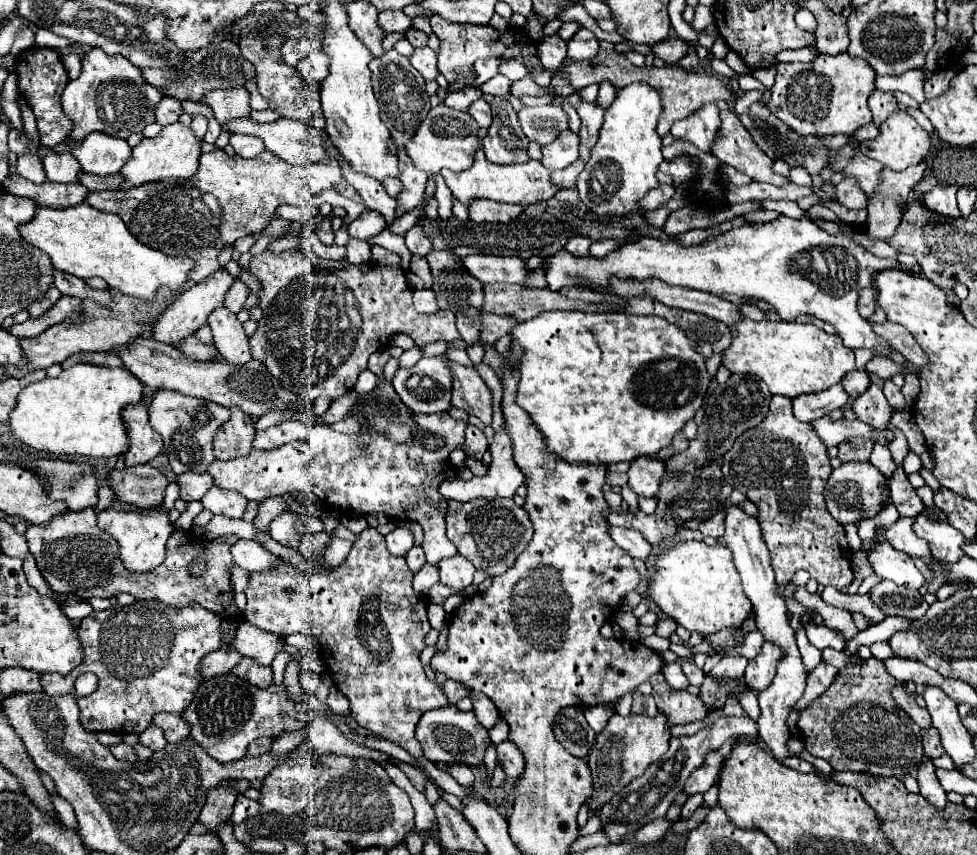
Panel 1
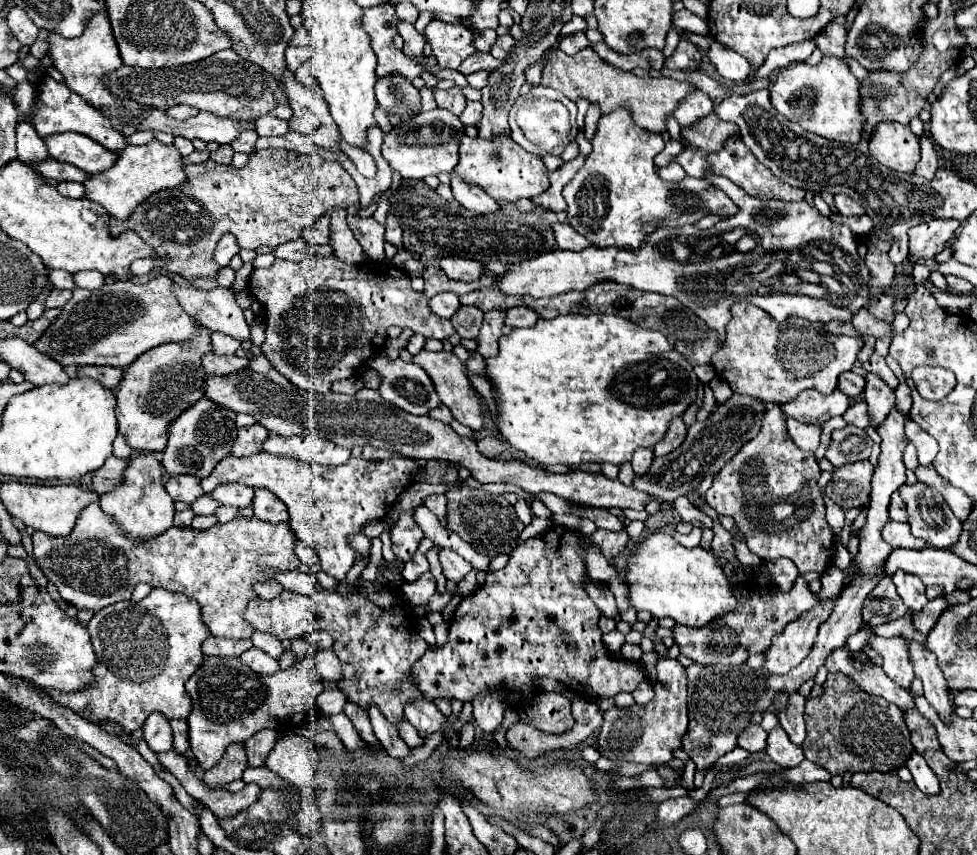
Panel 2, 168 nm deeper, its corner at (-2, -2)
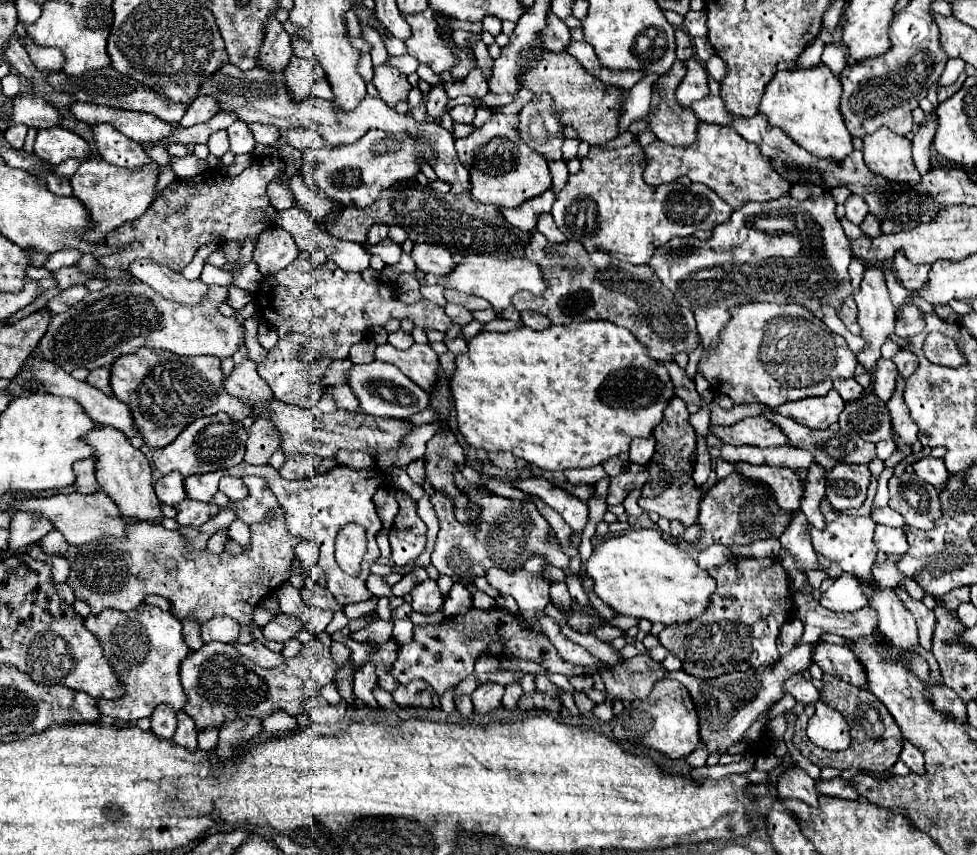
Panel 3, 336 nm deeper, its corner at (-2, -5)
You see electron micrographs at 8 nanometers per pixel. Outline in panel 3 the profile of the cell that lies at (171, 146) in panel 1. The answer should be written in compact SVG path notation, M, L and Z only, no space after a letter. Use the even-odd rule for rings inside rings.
M87 159L79 165L75 175L71 177L73 195L85 203L85 207L91 211L93 221L97 227L85 235L87 241L103 241L107 233L115 231L123 223L137 221L149 205L155 199L155 185L159 177L159 163L151 161L147 169L119 169L115 165L109 165L101 159Z

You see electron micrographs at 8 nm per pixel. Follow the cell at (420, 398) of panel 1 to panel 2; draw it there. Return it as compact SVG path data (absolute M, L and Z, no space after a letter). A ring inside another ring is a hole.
M375 354L371 358L371 368L377 370L379 378L381 378L381 384L379 384L379 394L381 398L399 408L399 410L405 410L405 412L411 412L411 414L417 414L417 416L423 416L423 414L429 414L429 410L433 410L435 406L439 406L439 396L435 394L435 388L431 386L431 380L427 378L425 370L421 366L415 366L413 362L403 362L401 358L397 360L389 360L387 354Z

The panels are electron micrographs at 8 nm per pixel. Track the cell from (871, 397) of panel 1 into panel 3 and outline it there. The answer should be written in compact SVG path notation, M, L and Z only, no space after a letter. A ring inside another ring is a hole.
M879 359L873 373L873 393L883 403L887 403L895 391L895 377L897 377L895 363L891 359Z

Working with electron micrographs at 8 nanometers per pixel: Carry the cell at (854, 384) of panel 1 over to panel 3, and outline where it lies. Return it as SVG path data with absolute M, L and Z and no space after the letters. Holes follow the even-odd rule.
M853 377L851 379L835 379L833 389L837 389L837 393L843 397L843 401L855 401L863 393L863 387Z

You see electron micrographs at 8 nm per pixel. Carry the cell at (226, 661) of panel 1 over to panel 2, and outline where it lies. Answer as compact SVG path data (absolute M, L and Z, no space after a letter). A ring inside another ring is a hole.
M209 636L203 642L203 654L207 654L207 656L241 656L251 646L253 646L251 640L231 640L231 638Z

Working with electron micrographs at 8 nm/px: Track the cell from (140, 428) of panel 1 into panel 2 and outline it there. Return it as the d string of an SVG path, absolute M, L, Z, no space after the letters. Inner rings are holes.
M201 328L199 338L195 342L175 342L175 344L163 344L157 348L147 350L147 354L141 354L127 370L123 372L123 378L117 386L117 422L119 432L127 438L129 446L139 452L161 452L167 444L167 428L169 424L189 406L193 406L199 398L205 396L205 370L201 364L201 358L209 352L213 352L209 330Z

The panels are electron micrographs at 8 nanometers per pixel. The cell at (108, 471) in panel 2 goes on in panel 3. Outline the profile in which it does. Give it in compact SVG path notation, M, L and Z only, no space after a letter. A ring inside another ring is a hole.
M93 457L77 461L75 463L75 473L77 473L77 479L75 479L77 493L101 491L101 485L95 481L95 459Z

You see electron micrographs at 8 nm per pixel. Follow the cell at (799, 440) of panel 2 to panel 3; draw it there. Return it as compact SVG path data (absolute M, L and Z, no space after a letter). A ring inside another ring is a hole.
M747 417L731 427L711 427L711 431L723 441L731 445L757 445L761 449L789 445L787 437L771 425L765 417Z

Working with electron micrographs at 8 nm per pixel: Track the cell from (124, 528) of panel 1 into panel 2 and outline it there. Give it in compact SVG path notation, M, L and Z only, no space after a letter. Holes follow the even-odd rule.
M139 454L139 456L131 456L129 458L129 466L121 478L121 484L117 484L111 492L103 494L101 496L101 502L99 502L101 510L109 516L115 518L115 522L131 536L131 538L155 538L159 536L159 532L167 530L173 526L173 500L171 496L163 490L163 482L161 482L161 464L155 460L153 454Z

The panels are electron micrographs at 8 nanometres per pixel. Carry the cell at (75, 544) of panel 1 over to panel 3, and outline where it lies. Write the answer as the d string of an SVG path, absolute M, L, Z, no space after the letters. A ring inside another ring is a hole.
M279 511L269 523L253 523L249 527L251 527L251 541L247 547L241 549L241 553L235 555L231 555L227 549L223 549L219 555L213 555L207 547L191 551L189 539L185 535L181 535L179 531L169 531L157 523L131 523L127 525L127 533L123 537L103 537L103 541L95 541L95 545L81 545L81 547L69 545L61 537L61 533L53 529L39 541L39 545L45 551L45 555L67 559L67 563L73 569L69 571L67 585L73 589L77 599L85 601L91 607L91 613L101 613L103 609L129 611L139 607L145 595L157 593L171 601L171 613L181 621L195 619L199 625L203 625L211 617L229 615L235 621L239 621L241 631L251 633L251 629L257 627L253 621L253 611L257 609L259 601L271 591L271 587L275 589L289 579L293 549L299 543L299 539L287 531L283 511Z

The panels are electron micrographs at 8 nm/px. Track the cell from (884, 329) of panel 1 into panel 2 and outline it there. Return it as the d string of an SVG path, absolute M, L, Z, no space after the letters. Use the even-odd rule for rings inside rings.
M867 308L857 310L857 312L853 314L853 318L851 318L851 324L853 324L853 328L855 328L857 332L861 332L861 334L865 334L865 336L873 336L873 338L883 338L885 334L889 334L889 332L893 330L891 324L877 320L873 314L867 312Z

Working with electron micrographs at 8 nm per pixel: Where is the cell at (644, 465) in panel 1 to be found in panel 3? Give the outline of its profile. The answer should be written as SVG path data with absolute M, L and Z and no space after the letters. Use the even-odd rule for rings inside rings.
M653 437L631 441L631 451L629 451L631 463L645 467L645 465L649 465L653 453L655 453L655 439Z

